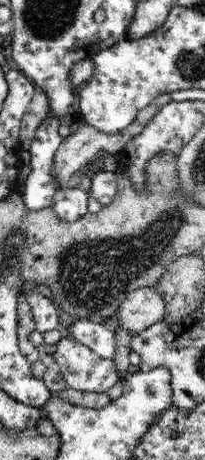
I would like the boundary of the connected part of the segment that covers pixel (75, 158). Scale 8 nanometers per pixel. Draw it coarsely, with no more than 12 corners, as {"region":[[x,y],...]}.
{"region":[[159,95],[116,135],[83,119],[63,138],[51,162],[58,189],[96,152],[120,153],[172,100]]}

